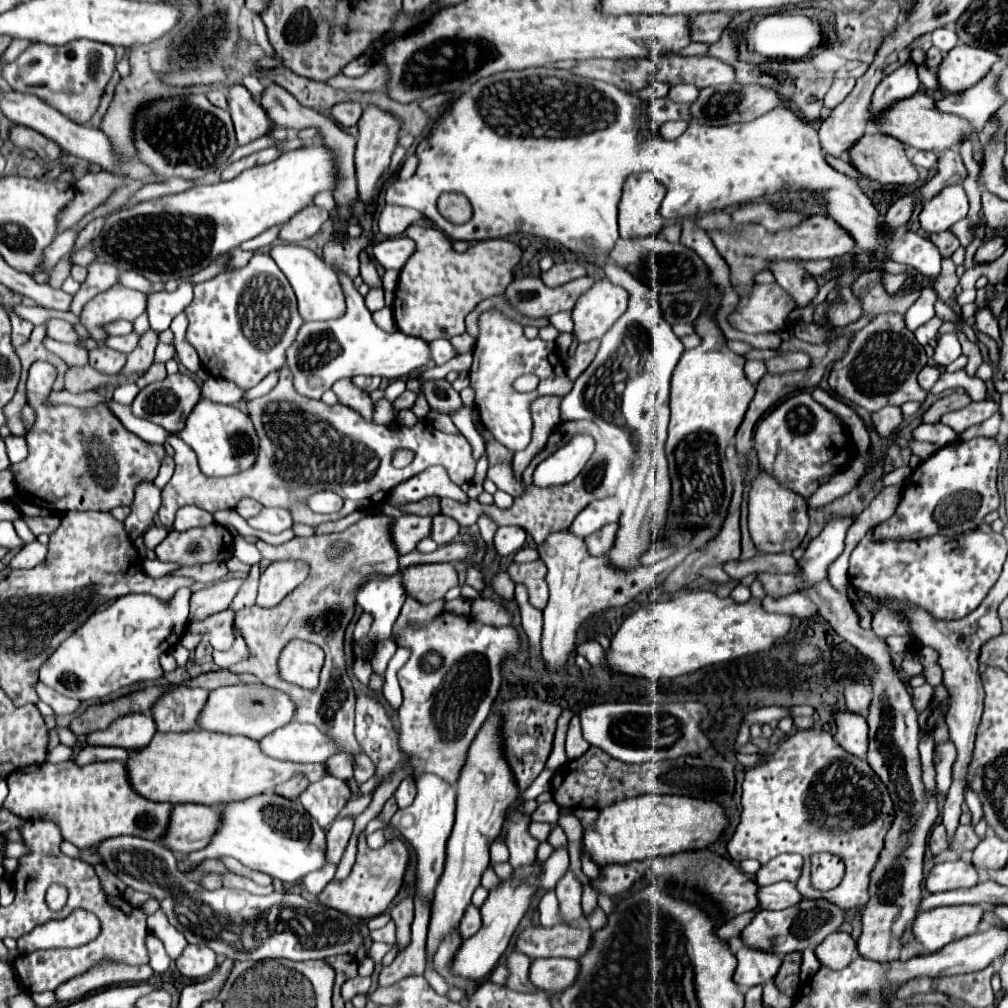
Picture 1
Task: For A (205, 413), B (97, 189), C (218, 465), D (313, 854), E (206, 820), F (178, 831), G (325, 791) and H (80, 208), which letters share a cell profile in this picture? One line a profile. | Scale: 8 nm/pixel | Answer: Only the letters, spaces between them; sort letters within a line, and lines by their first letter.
A C
B H
D
E F
G

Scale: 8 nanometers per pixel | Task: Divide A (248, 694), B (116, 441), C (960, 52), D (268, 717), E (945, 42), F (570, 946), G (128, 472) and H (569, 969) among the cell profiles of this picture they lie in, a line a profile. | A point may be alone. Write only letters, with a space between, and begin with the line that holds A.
A D
B G
C
E
F
H

